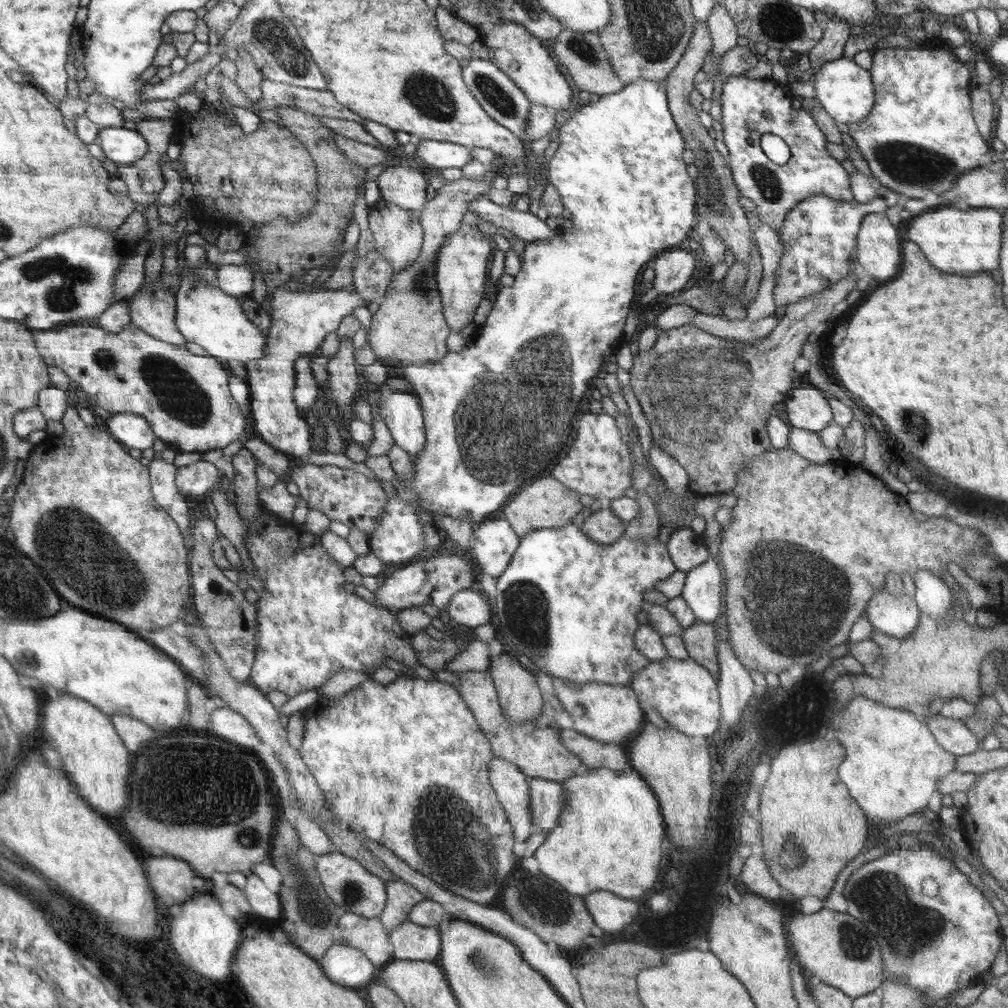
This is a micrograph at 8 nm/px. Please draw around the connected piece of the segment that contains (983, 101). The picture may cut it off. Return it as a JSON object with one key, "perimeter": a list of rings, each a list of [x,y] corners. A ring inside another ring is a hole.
{"perimeter":[[[978,86],[977,89],[971,89],[969,93],[971,96],[972,113],[977,127],[987,142],[991,142],[995,137],[993,130],[996,128],[998,108],[988,90]]]}

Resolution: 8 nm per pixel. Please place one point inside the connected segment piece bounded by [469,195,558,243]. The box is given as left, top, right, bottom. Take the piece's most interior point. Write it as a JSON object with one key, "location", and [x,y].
{"location":[528,227]}

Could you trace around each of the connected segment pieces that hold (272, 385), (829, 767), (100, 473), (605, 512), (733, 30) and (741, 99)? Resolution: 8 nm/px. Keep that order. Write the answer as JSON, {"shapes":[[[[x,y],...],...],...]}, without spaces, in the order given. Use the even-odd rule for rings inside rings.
{"shapes":[[[[279,286],[270,302],[272,315],[271,326],[268,329],[268,342],[263,357],[245,362],[248,372],[248,387],[250,389],[250,410],[254,418],[256,434],[275,450],[290,458],[302,460],[302,463],[317,465],[338,465],[340,468],[353,469],[367,479],[376,479],[376,474],[368,464],[354,463],[342,453],[336,456],[316,456],[312,452],[308,438],[308,423],[302,417],[301,411],[294,402],[294,385],[296,385],[294,363],[300,356],[319,353],[321,345],[328,334],[337,331],[342,320],[354,313],[358,306],[368,305],[357,291],[346,289],[293,290]]],[[[828,728],[828,731],[823,739],[782,748],[774,758],[774,776],[770,774],[762,788],[758,815],[761,856],[774,880],[796,899],[812,895],[824,900],[840,871],[857,859],[868,838],[869,819],[850,797],[847,786],[838,776],[838,767],[846,756],[845,748],[833,738],[833,730]]],[[[68,407],[59,420],[64,426],[63,434],[50,434],[48,438],[41,443],[34,445],[33,451],[26,458],[25,469],[22,474],[21,481],[16,486],[16,492],[12,498],[9,510],[9,524],[15,538],[14,544],[16,548],[22,549],[34,564],[38,564],[38,568],[42,568],[42,572],[46,572],[46,576],[50,576],[50,580],[54,580],[54,588],[58,588],[58,592],[62,592],[62,598],[78,608],[86,608],[86,612],[94,612],[94,616],[102,616],[106,620],[114,620],[137,634],[144,634],[160,627],[179,626],[180,620],[184,616],[184,608],[188,606],[186,600],[190,598],[190,583],[192,583],[191,572],[188,572],[188,556],[190,550],[184,546],[182,542],[182,534],[176,526],[176,521],[164,510],[155,500],[150,490],[150,473],[149,468],[142,465],[136,458],[132,458],[124,446],[120,444],[117,437],[112,438],[110,434],[106,434],[106,430],[102,430],[98,425],[90,427],[80,416],[74,407]]],[[[604,508],[596,511],[580,525],[585,535],[598,544],[614,544],[625,534],[625,520],[621,520],[612,508]]],[[[716,5],[711,15],[705,21],[713,42],[713,61],[721,57],[724,53],[738,46],[740,35],[737,31],[736,23],[732,15],[722,5]]],[[[745,75],[729,76],[722,85],[723,141],[730,156],[727,165],[731,168],[740,195],[750,198],[756,204],[758,218],[776,232],[790,209],[810,195],[829,196],[834,200],[853,199],[848,172],[842,167],[841,161],[830,156],[826,150],[828,140],[813,116],[804,110],[794,110],[793,98],[781,83],[750,79]],[[764,112],[772,114],[770,121],[764,117]],[[748,122],[755,125],[754,129],[748,127]],[[763,134],[775,134],[786,141],[791,152],[786,164],[774,164],[764,154],[760,146]]]]}

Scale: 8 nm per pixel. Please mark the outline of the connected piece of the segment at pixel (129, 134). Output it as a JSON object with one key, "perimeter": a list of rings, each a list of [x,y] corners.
{"perimeter":[[[125,127],[100,129],[97,140],[104,156],[116,165],[131,165],[144,157],[148,150],[146,139],[135,130]]]}

